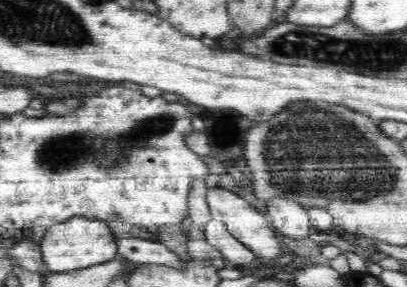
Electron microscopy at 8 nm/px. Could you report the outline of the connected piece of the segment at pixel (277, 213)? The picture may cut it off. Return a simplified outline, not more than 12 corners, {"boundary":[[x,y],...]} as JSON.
{"boundary":[[274,196],[266,210],[274,231],[291,239],[313,237],[303,205]]}

